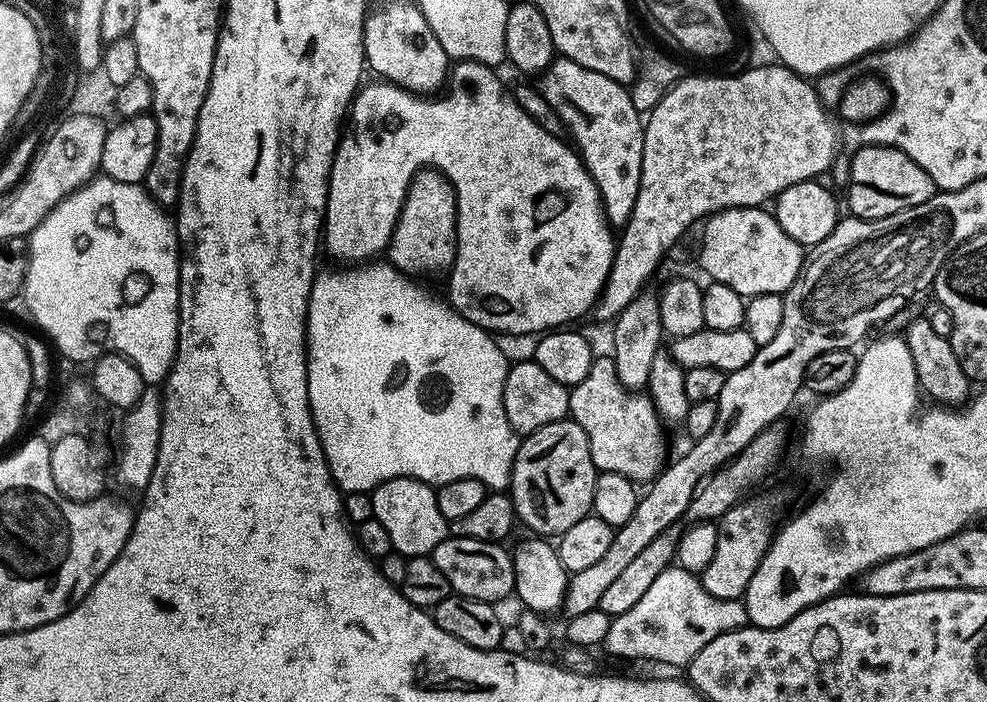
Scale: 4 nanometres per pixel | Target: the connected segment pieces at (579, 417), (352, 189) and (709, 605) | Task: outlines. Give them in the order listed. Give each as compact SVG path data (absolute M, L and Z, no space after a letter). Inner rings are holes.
M593 366L590 374L569 391L568 410L571 419L575 420L578 426L582 426L588 436L588 449L600 472L617 472L633 482L648 482L661 471L660 459L664 456L664 446L660 442L660 426L656 422L658 413L655 405L647 395L629 394L621 388L609 369L607 372L604 368Z
M462 60L453 63L450 75L446 80L446 87L435 98L425 98L423 95L407 92L397 84L387 82L365 83L352 97L350 105L350 124L360 128L356 137L345 135L341 139L336 157L332 160L332 172L328 175L328 202L324 205L324 223L322 225L322 244L336 260L344 262L368 262L385 251L388 247L390 235L390 218L388 222L388 188L407 189L421 170L435 170L452 184L456 192L458 243L456 245L456 261L450 268L452 273L452 300L457 312L468 317L472 323L480 328L487 328L489 333L513 332L516 336L528 336L531 332L543 334L549 330L559 329L567 320L580 316L584 311L595 305L608 271L612 269L614 255L614 232L604 219L600 192L596 183L589 178L587 170L575 151L567 143L560 144L556 136L551 136L549 129L534 120L528 113L516 104L515 100L504 97L504 88L495 76L493 69L486 64L479 64L473 60ZM388 119L393 120L392 128L388 128Z
M669 566L650 582L650 590L626 614L612 617L602 648L620 660L653 660L656 664L686 666L718 634L726 634L748 624L743 599L720 600L704 589L693 573L679 566Z

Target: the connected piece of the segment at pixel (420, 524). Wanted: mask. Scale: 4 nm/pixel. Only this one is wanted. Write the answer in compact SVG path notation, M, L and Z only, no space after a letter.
M399 476L375 489L371 493L370 503L372 516L386 526L386 534L390 534L393 549L405 558L428 556L443 540L449 539L450 522L442 510L438 510L436 488L431 484Z

